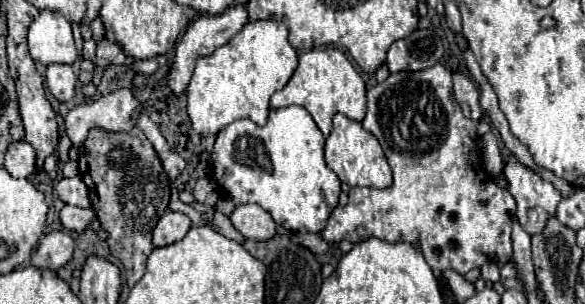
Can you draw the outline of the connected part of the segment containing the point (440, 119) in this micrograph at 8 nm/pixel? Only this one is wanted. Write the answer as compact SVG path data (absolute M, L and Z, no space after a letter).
M441 63L425 71L391 73L383 83L369 89L363 127L379 139L393 171L393 185L385 189L353 187L349 191L349 203L333 209L327 227L321 231L323 239L329 243L343 239L359 243L361 239L377 237L389 243L419 243L433 271L453 269L461 275L469 269L479 269L485 261L495 261L497 265L513 263L511 215L515 211L515 199L485 173L479 159L477 125L479 123L465 119L461 113L459 103L453 99L451 71Z

